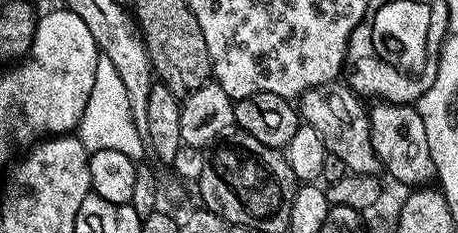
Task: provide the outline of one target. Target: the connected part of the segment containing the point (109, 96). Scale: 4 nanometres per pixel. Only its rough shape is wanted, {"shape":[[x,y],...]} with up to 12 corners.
{"shape":[[97,59],[77,136],[88,154],[144,160],[144,130],[113,59]]}

